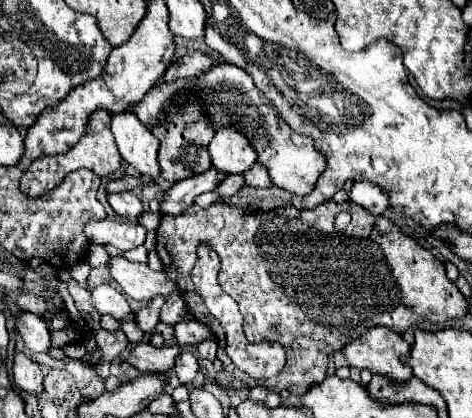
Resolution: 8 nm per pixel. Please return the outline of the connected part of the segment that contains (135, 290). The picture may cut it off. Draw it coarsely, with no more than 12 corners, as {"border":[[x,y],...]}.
{"border":[[109,256],[109,276],[127,296],[149,302],[175,284],[163,270]]}

